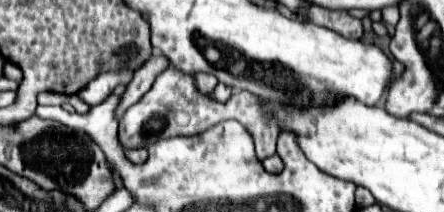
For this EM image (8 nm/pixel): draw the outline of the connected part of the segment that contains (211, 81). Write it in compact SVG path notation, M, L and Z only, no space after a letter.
M205 72L195 74L195 80L199 82L199 90L203 90L203 94L209 94L209 96L211 96L211 92L215 90L215 86L219 82L213 74L205 74Z

